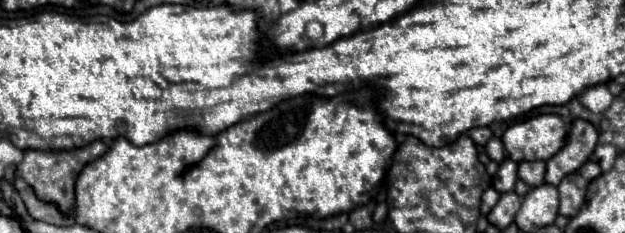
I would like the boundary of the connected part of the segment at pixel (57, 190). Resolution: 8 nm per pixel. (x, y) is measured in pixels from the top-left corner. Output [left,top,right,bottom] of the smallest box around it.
[16,141,108,215]

